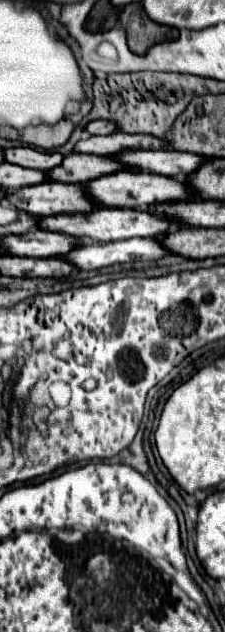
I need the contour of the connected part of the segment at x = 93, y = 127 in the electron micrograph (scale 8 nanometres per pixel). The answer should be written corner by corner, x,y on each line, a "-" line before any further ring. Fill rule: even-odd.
98,119
98,121
90,121
86,125
86,131
90,135
110,135
110,133
116,133
118,131
118,125
114,121
104,121
104,119

